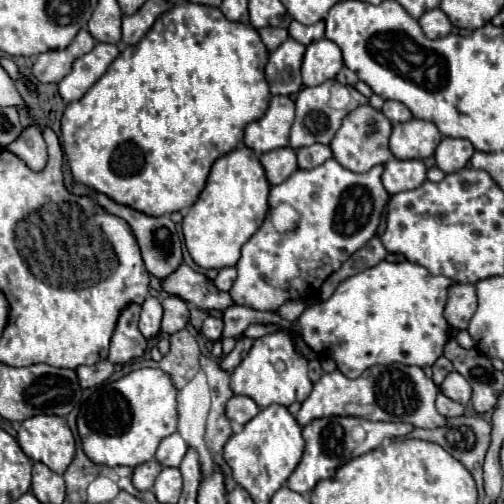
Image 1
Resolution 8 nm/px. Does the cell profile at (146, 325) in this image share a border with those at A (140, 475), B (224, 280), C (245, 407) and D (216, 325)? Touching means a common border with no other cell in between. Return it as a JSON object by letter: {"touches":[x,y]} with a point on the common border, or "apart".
{"A":"apart","B":"apart","C":"apart","D":"apart"}

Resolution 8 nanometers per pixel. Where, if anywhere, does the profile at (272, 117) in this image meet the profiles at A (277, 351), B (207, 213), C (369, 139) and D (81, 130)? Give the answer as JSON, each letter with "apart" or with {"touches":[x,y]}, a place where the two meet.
{"A":"apart","B":{"touches":[250,148]},"C":"apart","D":{"touches":[255,119]}}

